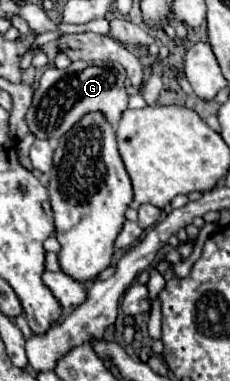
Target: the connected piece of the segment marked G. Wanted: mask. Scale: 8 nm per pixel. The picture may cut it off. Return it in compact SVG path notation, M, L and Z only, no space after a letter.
M75 61L69 69L49 67L45 69L39 87L33 95L33 103L25 115L29 131L37 139L59 139L63 137L75 123L79 123L87 113L99 111L105 121L117 127L121 113L127 109L127 91L125 91L125 71L119 63L103 61L103 63L83 63Z

